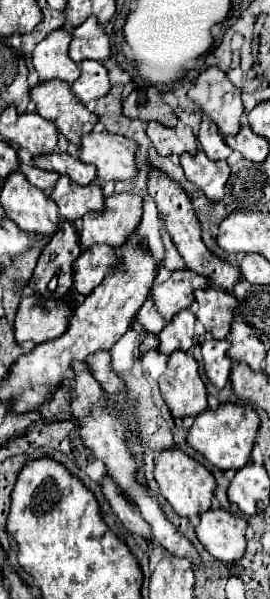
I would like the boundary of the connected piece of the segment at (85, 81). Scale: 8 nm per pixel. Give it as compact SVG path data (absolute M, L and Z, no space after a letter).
M86 59L80 63L80 69L82 69L82 75L78 77L78 81L72 83L72 93L84 105L88 105L94 99L104 97L110 91L110 77L102 63Z

